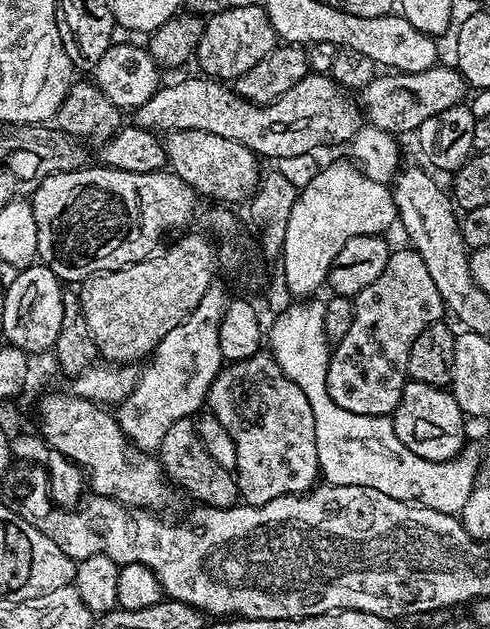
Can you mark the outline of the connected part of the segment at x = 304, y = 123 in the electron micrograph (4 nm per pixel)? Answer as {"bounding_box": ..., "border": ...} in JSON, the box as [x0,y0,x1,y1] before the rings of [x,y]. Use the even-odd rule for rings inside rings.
{"bounding_box":[131,75,363,162],"border":[[[305,75],[298,84],[291,86],[291,90],[287,90],[287,94],[263,105],[244,100],[232,87],[212,78],[166,83],[151,99],[143,102],[143,106],[132,109],[131,124],[158,134],[187,130],[219,134],[219,138],[231,138],[247,146],[259,158],[270,156],[273,162],[291,158],[291,154],[317,152],[324,144],[344,145],[363,127],[362,109],[336,80],[328,75],[313,75]]]}

